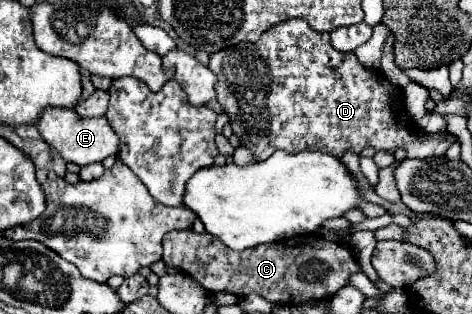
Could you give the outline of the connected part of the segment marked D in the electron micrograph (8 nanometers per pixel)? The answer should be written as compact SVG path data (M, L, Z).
M287 20L269 28L255 44L241 42L211 54L209 68L217 76L217 100L229 116L233 134L241 140L241 146L249 148L257 156L257 160L267 160L275 150L285 150L291 154L319 150L341 160L347 150L361 154L367 146L387 152L405 148L409 158L427 158L443 156L451 142L455 142L453 138L441 140L439 134L433 134L423 142L417 140L415 126L401 122L395 110L395 104L403 104L399 98L401 90L377 70L367 70L361 66L353 52L335 50L329 44L329 34L315 32L305 20Z

